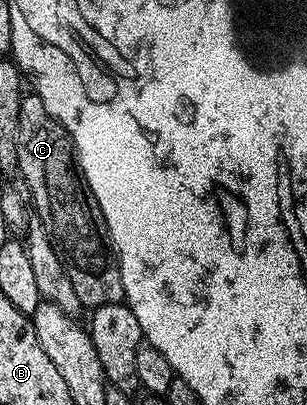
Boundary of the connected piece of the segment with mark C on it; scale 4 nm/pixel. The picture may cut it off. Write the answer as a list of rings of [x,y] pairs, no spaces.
[[[33,93],[23,94],[20,105],[17,174],[22,175],[26,182],[25,190],[33,214],[44,225],[52,241],[52,249],[56,249],[56,257],[60,257],[60,265],[64,265],[64,273],[68,273],[68,278],[72,280],[76,297],[80,297],[83,308],[93,309],[123,302],[126,294],[118,257],[100,213],[100,205],[82,177],[74,142],[60,121],[44,109],[44,101]]]

